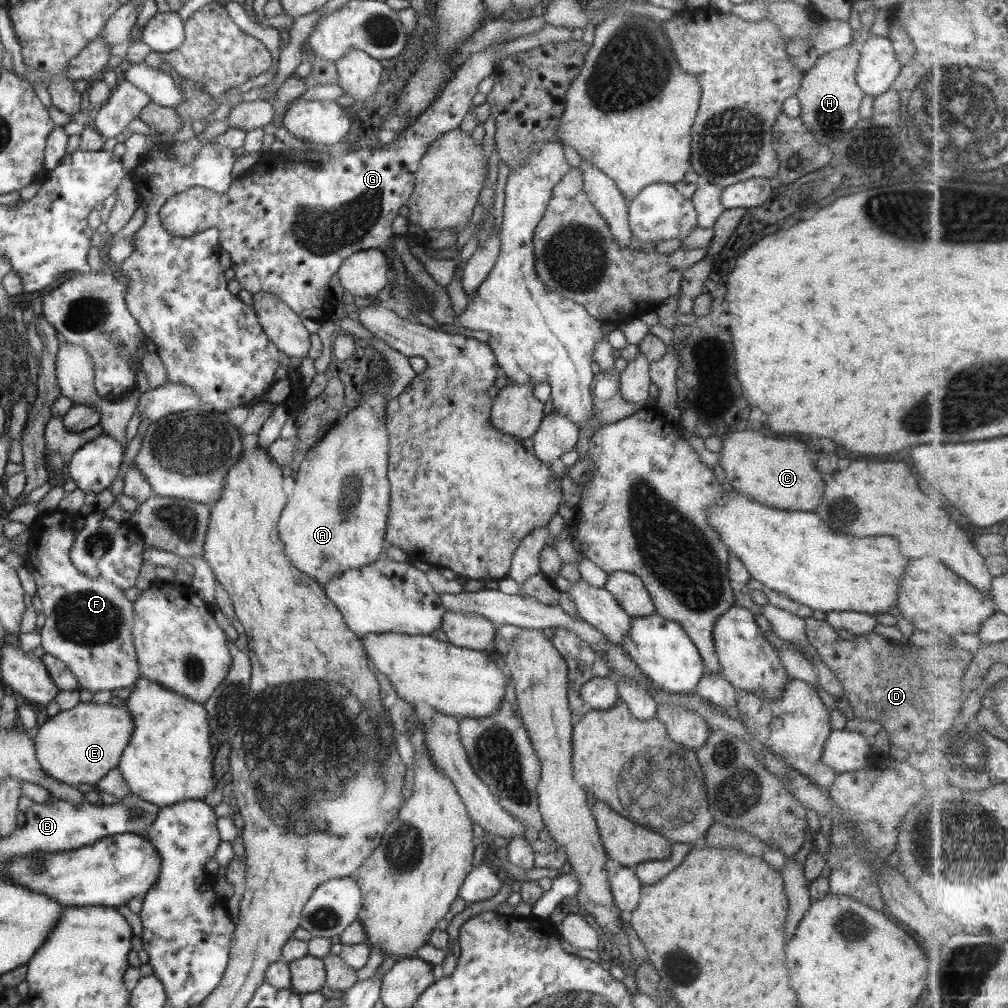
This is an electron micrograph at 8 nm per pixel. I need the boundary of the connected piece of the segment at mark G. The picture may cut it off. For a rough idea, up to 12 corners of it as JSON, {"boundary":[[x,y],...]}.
{"boundary":[[490,44],[389,145],[268,162],[160,209],[215,228],[242,289],[326,320],[330,279],[390,243],[429,144],[494,71]]}

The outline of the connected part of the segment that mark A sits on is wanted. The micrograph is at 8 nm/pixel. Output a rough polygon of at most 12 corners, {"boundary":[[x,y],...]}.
{"boundary":[[391,383],[310,448],[278,521],[322,586],[380,560]]}

